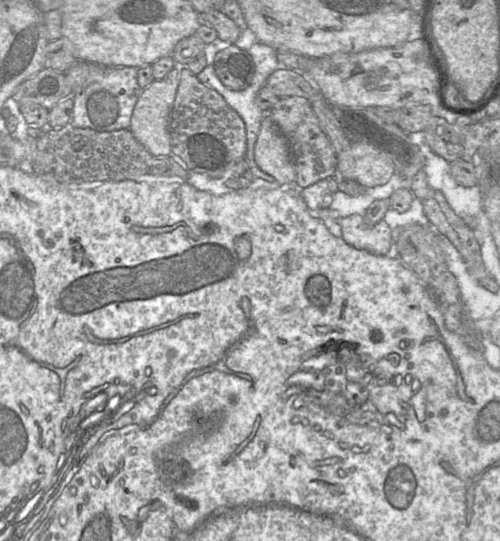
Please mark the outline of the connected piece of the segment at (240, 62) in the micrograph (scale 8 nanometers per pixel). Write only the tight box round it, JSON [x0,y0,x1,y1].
[213,45,255,91]

